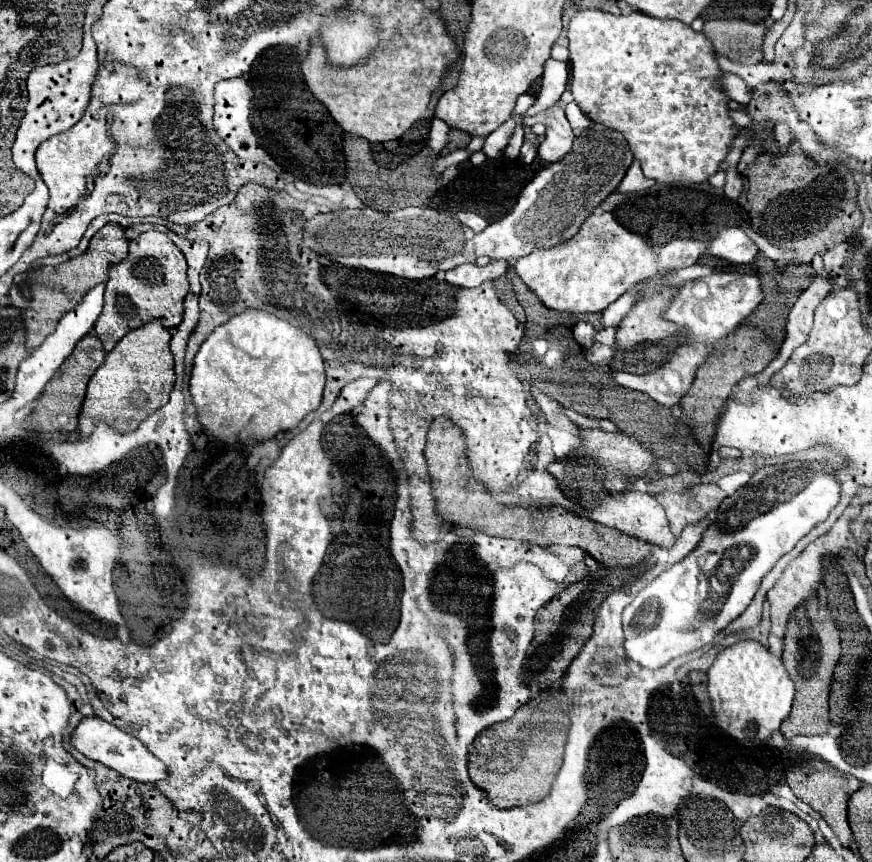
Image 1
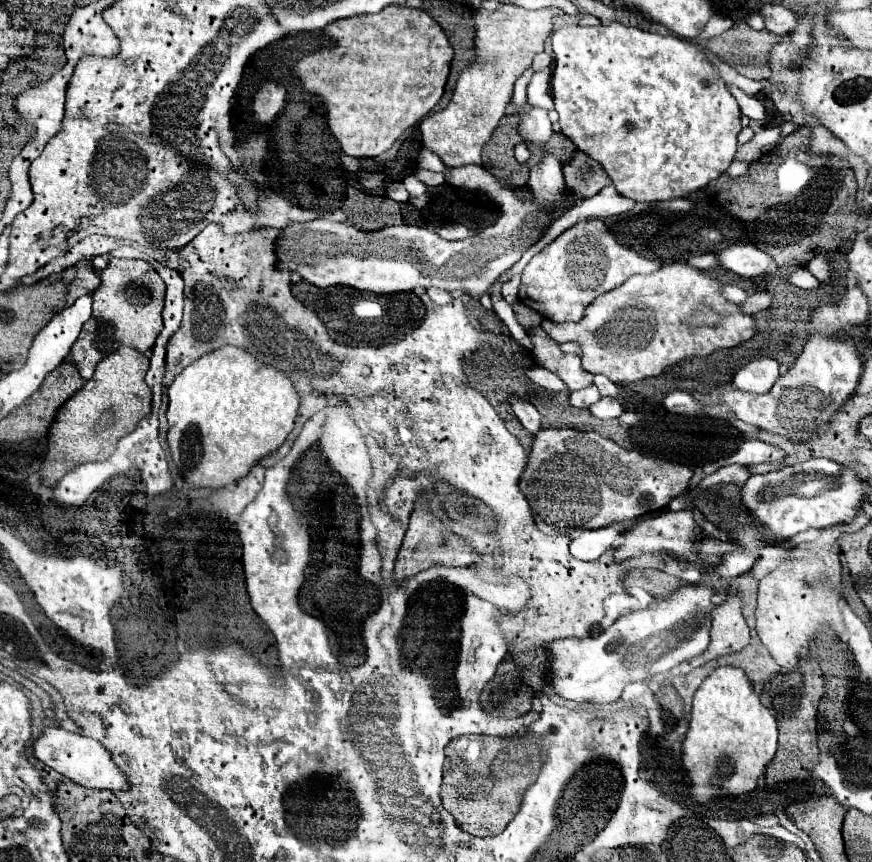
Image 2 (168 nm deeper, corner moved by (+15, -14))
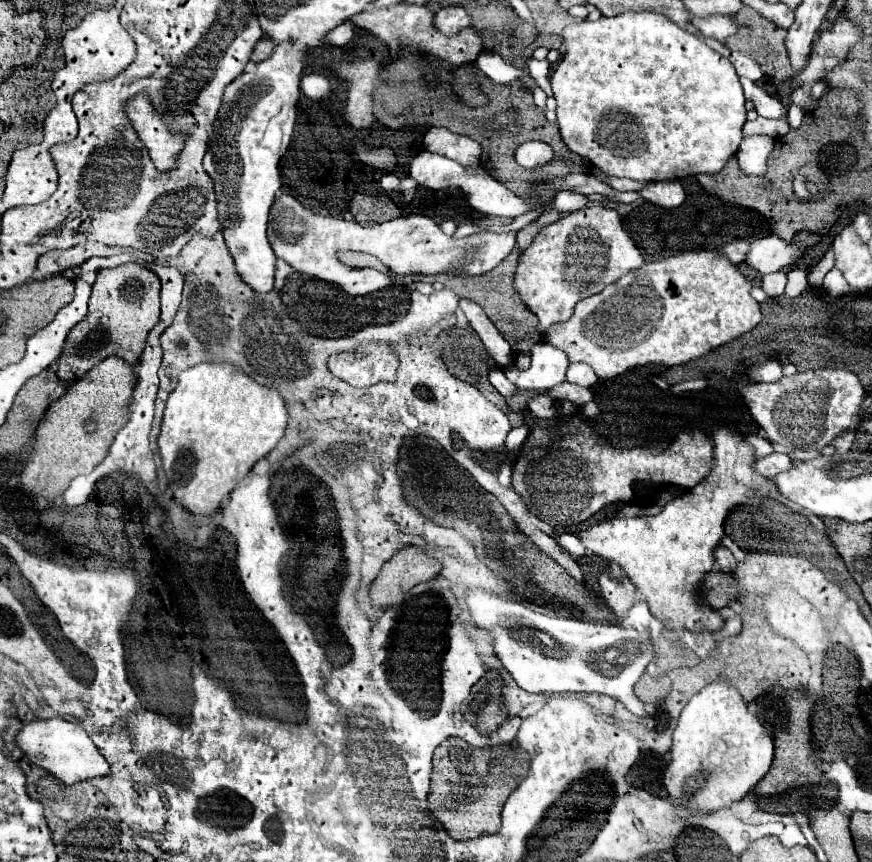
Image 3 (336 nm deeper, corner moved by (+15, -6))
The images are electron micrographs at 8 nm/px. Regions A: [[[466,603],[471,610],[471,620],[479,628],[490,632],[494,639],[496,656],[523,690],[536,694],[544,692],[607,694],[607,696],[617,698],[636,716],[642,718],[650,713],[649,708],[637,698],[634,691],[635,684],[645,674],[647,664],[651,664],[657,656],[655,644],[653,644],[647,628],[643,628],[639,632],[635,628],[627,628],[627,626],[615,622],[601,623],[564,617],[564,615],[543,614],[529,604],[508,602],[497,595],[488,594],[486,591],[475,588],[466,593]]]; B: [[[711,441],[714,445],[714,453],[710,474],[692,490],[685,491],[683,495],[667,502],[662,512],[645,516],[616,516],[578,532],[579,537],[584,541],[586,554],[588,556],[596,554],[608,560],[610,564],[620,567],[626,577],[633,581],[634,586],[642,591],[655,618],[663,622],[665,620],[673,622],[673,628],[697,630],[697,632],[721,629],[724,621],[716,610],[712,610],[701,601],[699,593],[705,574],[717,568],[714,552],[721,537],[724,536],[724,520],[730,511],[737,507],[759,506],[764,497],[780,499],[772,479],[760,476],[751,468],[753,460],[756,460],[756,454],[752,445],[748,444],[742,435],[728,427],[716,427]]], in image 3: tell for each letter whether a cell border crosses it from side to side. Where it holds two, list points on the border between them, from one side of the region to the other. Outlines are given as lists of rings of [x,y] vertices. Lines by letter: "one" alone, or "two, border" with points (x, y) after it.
A: one
B: one

